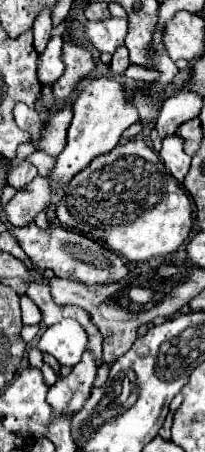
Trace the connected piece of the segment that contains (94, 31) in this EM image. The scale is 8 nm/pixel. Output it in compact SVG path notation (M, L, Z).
M110 18L86 24L86 40L100 52L112 54L120 44L124 44L126 34L128 34L128 20Z

